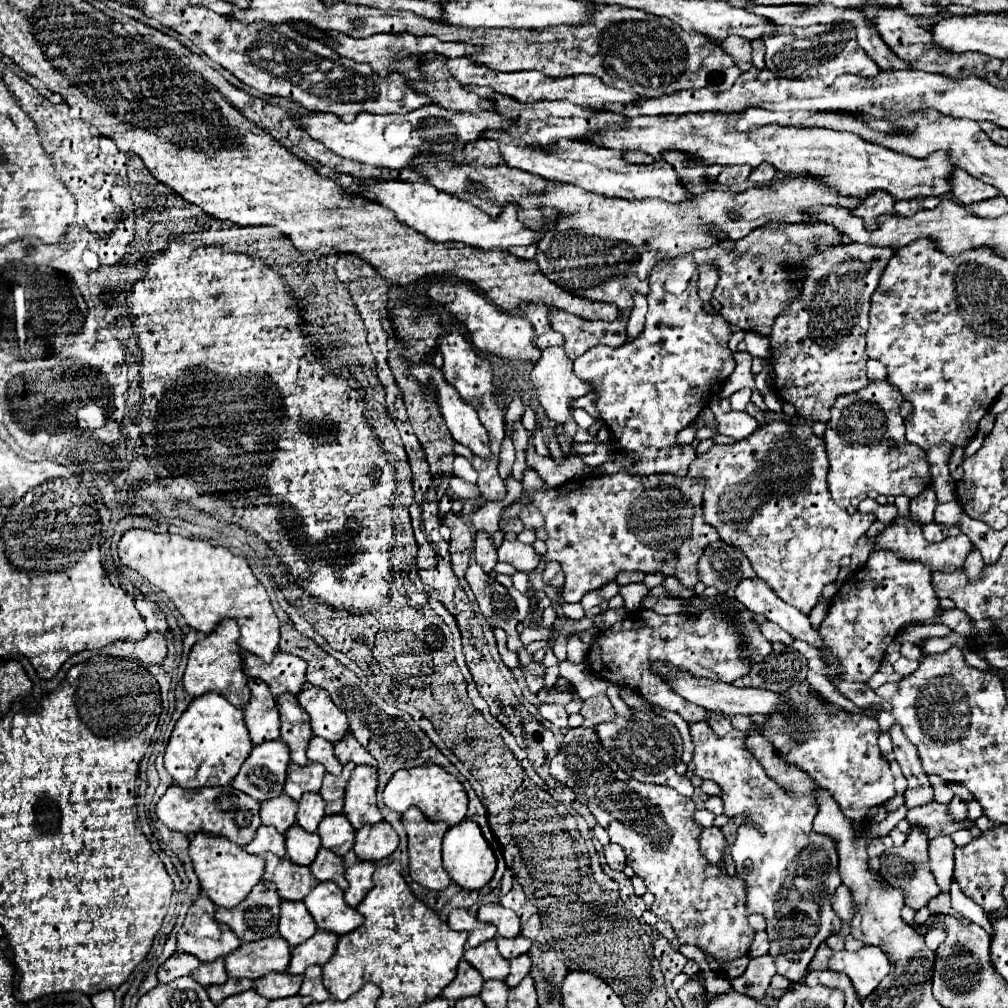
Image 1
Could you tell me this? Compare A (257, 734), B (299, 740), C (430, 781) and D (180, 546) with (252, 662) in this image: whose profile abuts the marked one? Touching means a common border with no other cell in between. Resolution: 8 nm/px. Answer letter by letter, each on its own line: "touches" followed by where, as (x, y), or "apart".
A: touches (266, 683)
B: touches (287, 693)
C: apart
D: touches (261, 657)

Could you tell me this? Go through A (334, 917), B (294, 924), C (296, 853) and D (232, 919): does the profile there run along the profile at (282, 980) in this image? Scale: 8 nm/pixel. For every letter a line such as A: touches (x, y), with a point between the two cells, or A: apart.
A: apart
B: apart
C: apart
D: apart

